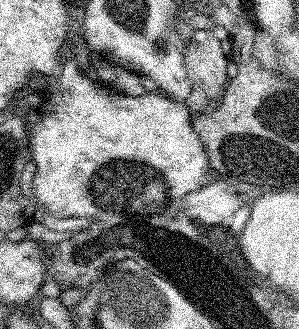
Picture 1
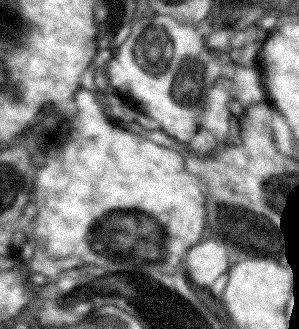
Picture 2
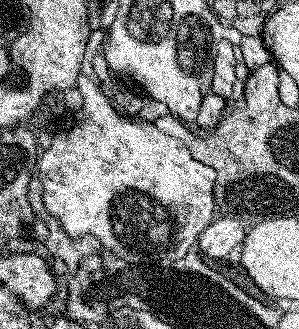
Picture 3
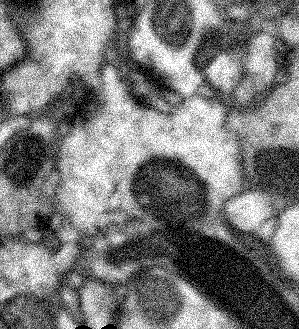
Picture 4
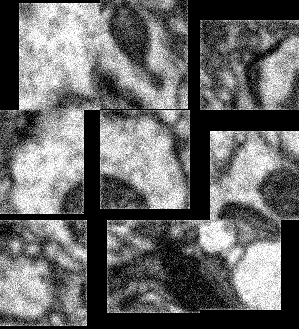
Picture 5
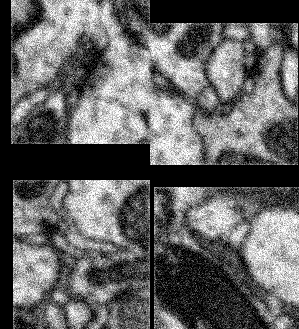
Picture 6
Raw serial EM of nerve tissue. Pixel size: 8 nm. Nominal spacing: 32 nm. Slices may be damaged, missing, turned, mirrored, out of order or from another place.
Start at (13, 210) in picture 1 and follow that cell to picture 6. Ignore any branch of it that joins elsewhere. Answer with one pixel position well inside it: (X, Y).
(19, 208)

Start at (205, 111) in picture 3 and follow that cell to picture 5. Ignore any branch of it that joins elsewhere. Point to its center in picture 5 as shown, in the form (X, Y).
(182, 131)

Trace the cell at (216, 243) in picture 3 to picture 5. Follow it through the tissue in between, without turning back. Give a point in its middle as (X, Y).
(213, 237)

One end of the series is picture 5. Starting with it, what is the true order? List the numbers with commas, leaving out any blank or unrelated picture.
5, 1, 6, 4, 2, 3

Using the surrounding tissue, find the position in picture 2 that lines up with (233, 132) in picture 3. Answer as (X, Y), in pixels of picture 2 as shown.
(231, 163)

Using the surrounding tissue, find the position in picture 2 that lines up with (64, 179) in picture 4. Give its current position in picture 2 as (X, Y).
(38, 212)

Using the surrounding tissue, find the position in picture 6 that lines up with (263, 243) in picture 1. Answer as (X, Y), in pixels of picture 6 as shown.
(261, 260)

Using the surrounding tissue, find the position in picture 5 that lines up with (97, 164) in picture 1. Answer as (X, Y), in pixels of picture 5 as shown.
(74, 184)

